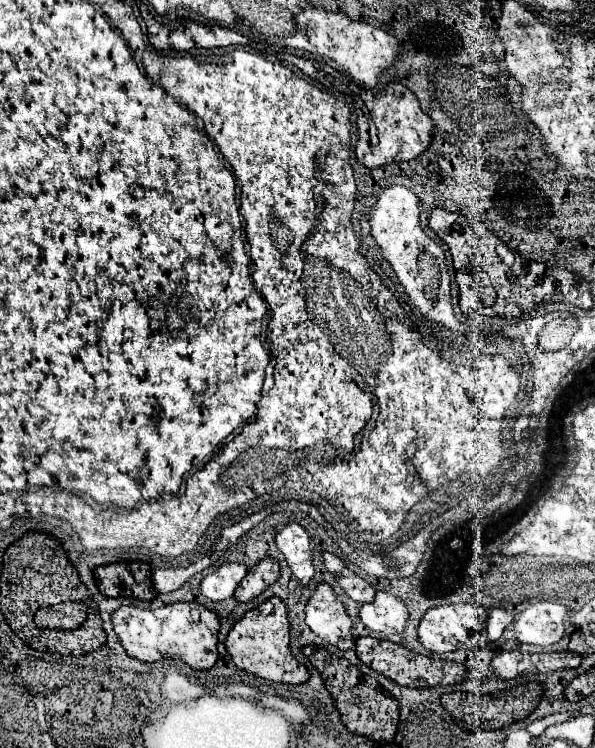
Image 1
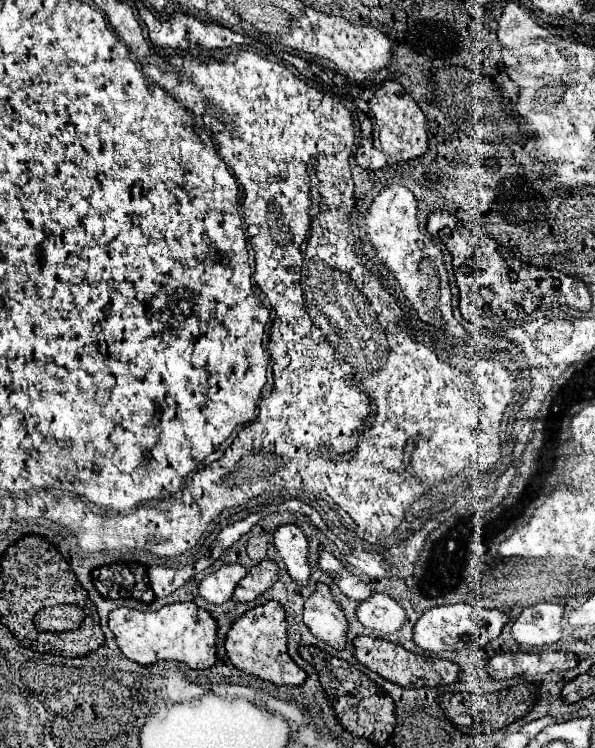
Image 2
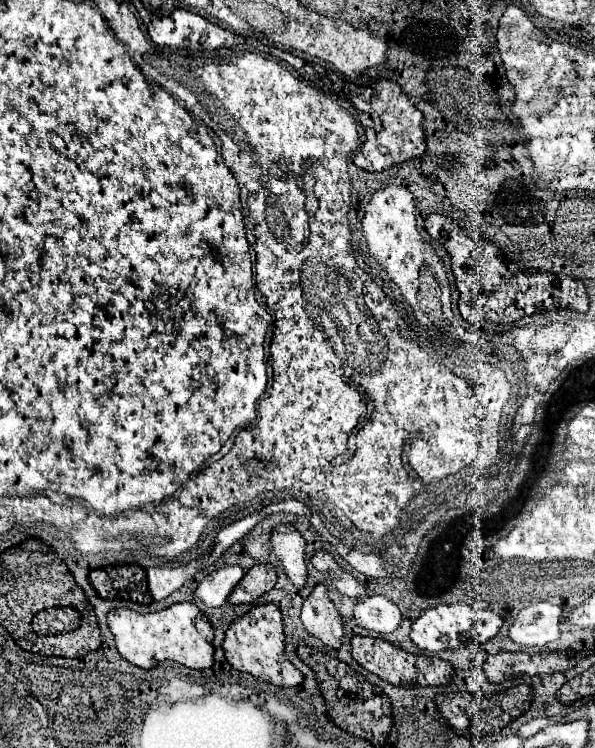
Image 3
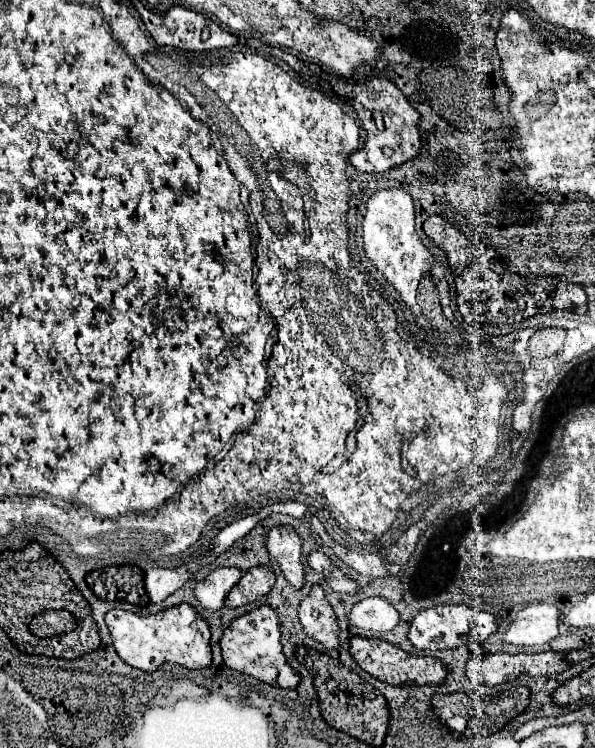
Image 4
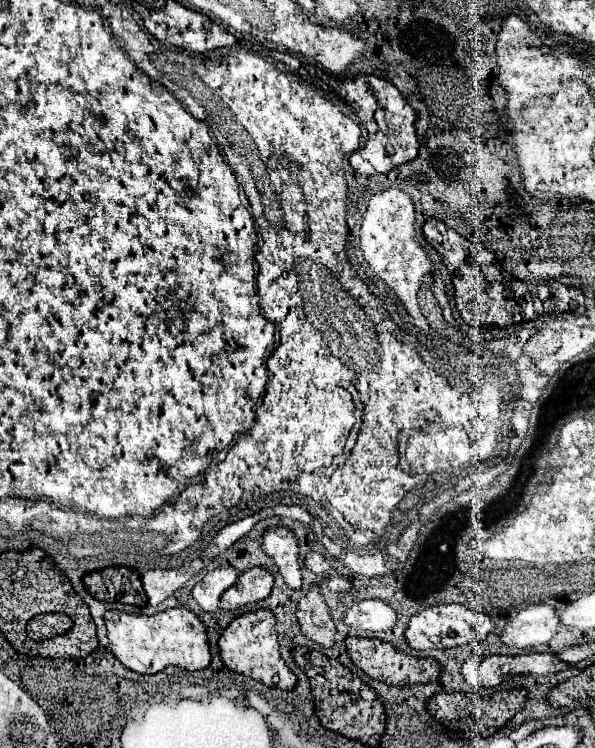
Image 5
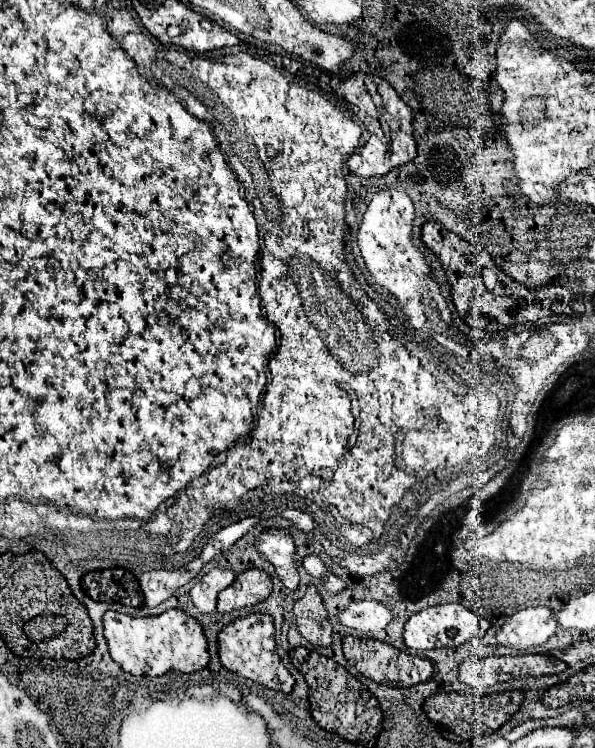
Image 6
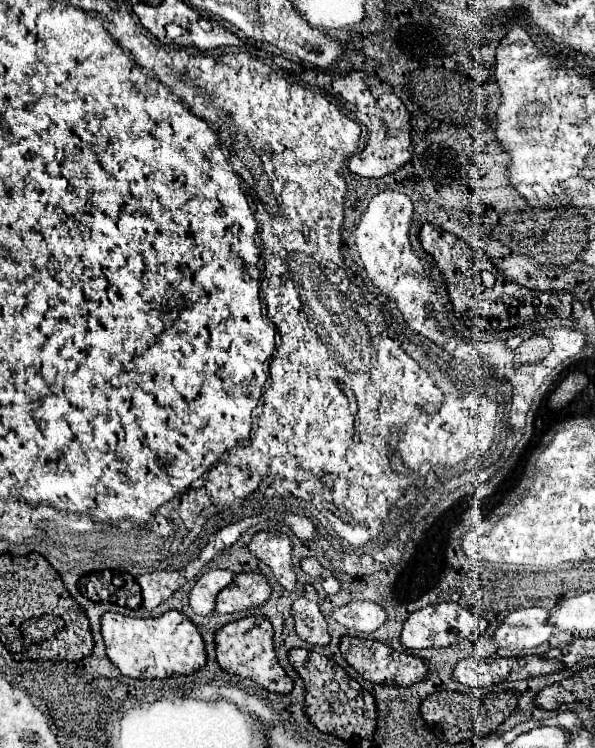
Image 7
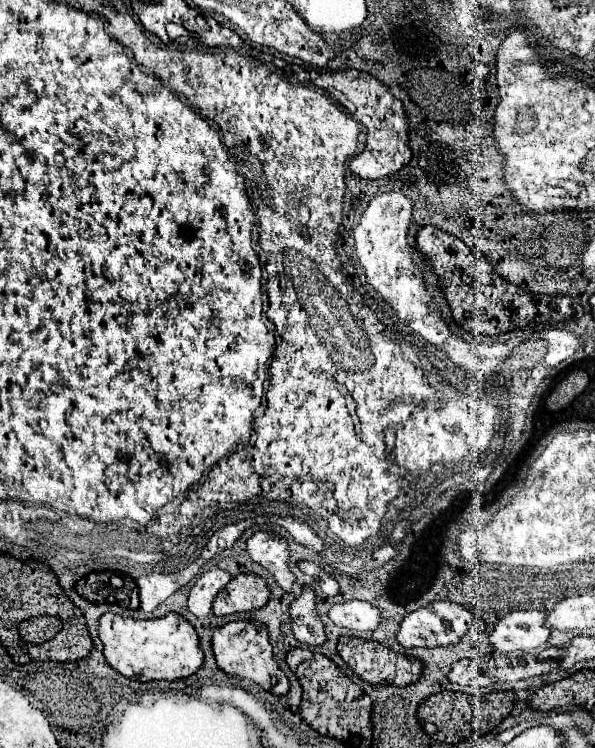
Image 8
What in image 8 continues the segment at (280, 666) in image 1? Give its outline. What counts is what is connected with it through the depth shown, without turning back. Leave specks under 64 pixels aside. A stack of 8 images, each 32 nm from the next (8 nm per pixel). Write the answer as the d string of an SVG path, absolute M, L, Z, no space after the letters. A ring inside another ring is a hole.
M254 620L228 622L214 632L212 650L216 656L218 668L222 668L226 674L248 678L248 680L260 684L264 690L278 694L278 696L288 694L290 682L286 680L284 672L278 668L278 664L274 660L274 652L272 652L270 640L268 640L268 626L254 622Z

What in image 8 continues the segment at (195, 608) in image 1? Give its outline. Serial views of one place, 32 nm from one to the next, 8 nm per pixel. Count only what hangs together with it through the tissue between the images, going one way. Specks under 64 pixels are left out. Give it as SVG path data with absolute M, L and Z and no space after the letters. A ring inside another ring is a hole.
M106 612L100 618L98 634L104 644L106 662L122 676L140 682L186 678L204 664L200 636L196 634L194 626L176 612L168 612L166 616L150 620L134 620Z

